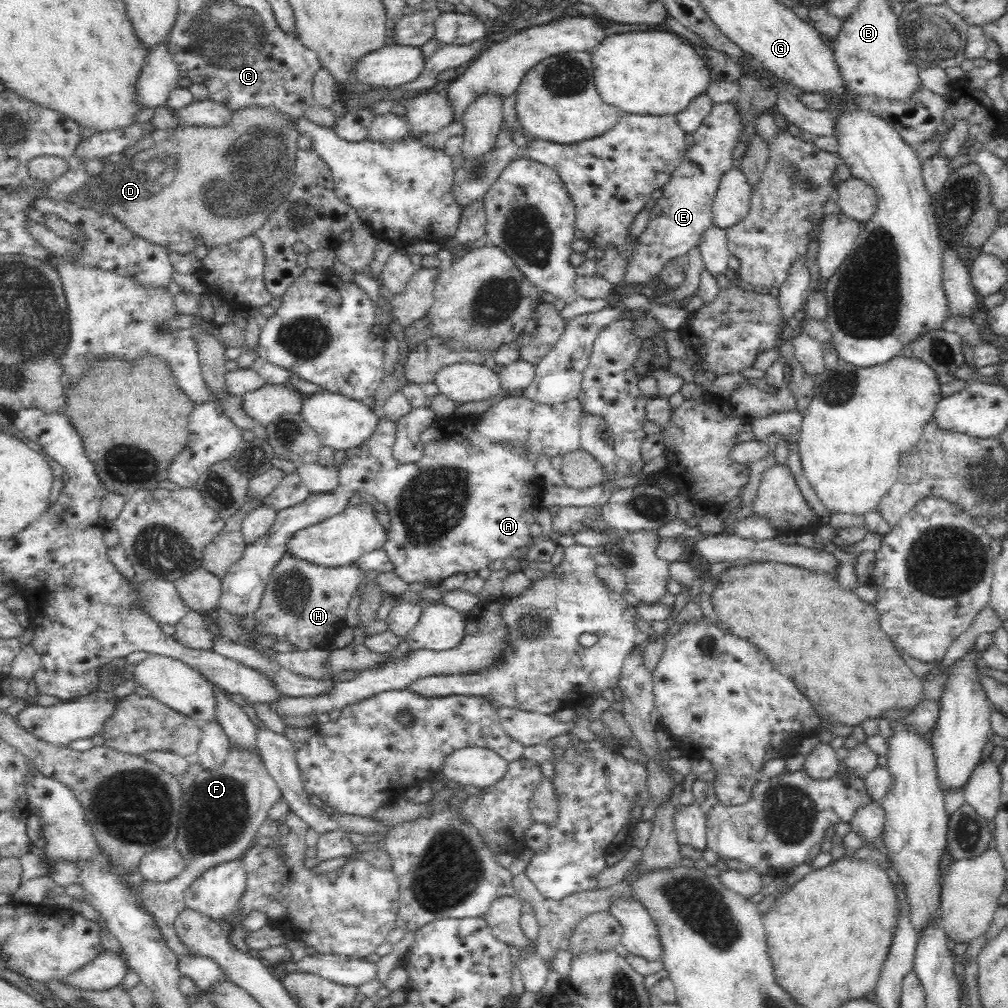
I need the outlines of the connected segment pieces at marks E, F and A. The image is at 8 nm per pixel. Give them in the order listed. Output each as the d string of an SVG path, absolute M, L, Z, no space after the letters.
M733 102L713 104L710 114L693 134L695 142L688 148L686 159L661 188L663 195L649 211L649 222L639 235L633 259L627 264L621 282L615 285L614 292L605 299L608 306L618 305L623 300L622 294L628 293L628 288L656 279L668 260L686 255L698 247L704 230L713 223L711 206L720 178L728 168L733 167L732 152L737 144L736 134L740 132L738 116L740 113Z
M233 744L228 748L222 764L218 764L216 768L204 769L198 774L194 784L184 791L174 847L182 853L186 868L179 877L160 884L139 878L130 879L133 888L137 890L137 899L154 915L174 954L188 955L188 949L174 931L174 920L187 908L184 890L196 878L218 864L240 861L244 853L256 845L254 836L259 834L258 828L268 819L268 810L282 796L280 787L268 773L259 749L256 746L243 748Z
M511 393L508 396L502 398L502 400L494 401L492 406L488 408L482 414L469 414L469 415L446 415L443 417L438 417L435 421L424 428L420 432L420 440L424 445L424 456L415 463L400 463L392 457L392 445L394 439L396 438L396 430L398 430L398 425L396 420L382 419L379 420L374 434L363 444L360 445L360 454L347 458L343 464L336 466L339 472L339 488L336 492L328 494L318 494L318 496L312 496L310 494L307 500L298 504L298 506L292 506L282 511L277 512L277 516L274 522L274 525L262 538L256 540L254 544L250 544L245 548L244 555L238 560L235 564L230 566L226 575L221 579L221 597L219 598L219 605L222 608L225 608L228 612L233 612L234 614L243 614L244 616L250 616L250 614L255 614L256 609L259 607L261 598L268 582L269 577L272 575L272 570L276 567L276 564L287 554L288 542L292 540L292 536L304 528L312 526L312 524L317 524L331 518L332 516L340 514L343 512L348 504L348 501L351 497L360 494L360 490L365 491L367 494L373 496L379 503L384 503L388 509L390 519L391 519L391 531L387 531L388 538L386 544L383 545L383 549L388 553L392 565L394 565L394 573L400 579L408 583L424 583L425 586L434 586L435 588L440 589L442 594L446 590L443 589L441 582L445 579L457 575L460 573L469 573L471 571L480 571L485 567L488 567L490 562L495 560L506 559L509 557L515 549L522 548L524 551L534 542L534 538L530 534L530 526L535 524L534 521L534 512L538 512L544 508L542 501L542 493L544 493L544 484L545 478L536 475L536 462L538 458L546 456L546 458L554 458L558 454L562 456L567 455L568 453L574 452L580 448L580 418L583 414L583 404L579 401L578 398L573 398L570 400L565 400L562 403L555 405L552 404L540 404L531 398L526 398L523 394Z

